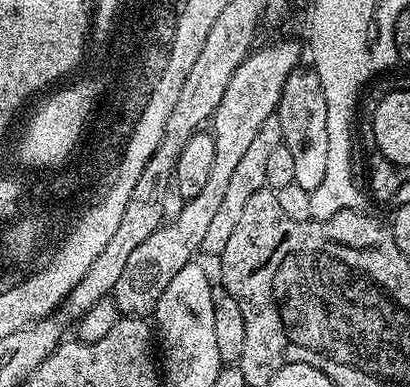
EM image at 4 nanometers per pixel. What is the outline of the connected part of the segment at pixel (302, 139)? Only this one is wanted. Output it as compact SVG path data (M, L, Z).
M300 66L289 74L281 90L277 115L283 135L281 143L289 146L295 164L294 183L312 192L317 190L325 176L329 130L325 127L325 90L321 90L321 78L317 78L310 67L306 67Z

